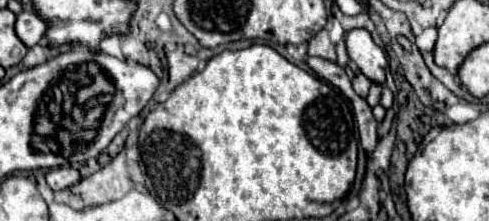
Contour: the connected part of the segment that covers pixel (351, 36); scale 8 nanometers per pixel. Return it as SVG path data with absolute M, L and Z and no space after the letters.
M350 30L346 34L346 48L350 60L360 68L360 72L376 84L386 82L386 54L380 46L372 40L372 36L366 30Z

